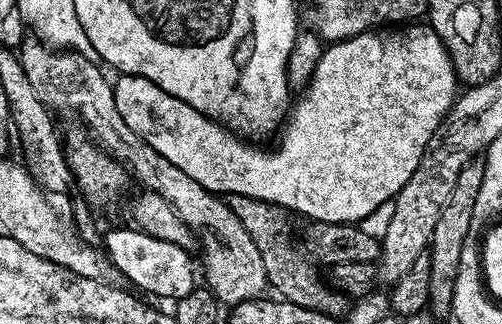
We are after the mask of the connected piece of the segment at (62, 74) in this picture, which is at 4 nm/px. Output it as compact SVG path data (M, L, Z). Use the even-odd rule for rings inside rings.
M28 36L19 48L18 58L22 63L22 70L25 71L26 79L32 84L33 91L36 92L36 98L42 105L52 111L63 109L65 111L75 111L79 113L84 121L82 124L95 136L99 147L110 153L115 160L127 170L132 178L140 181L142 188L149 193L161 195L165 203L175 212L180 219L197 234L197 241L203 244L203 269L207 272L206 288L214 293L215 297L227 307L234 307L242 301L254 301L264 296L263 292L268 292L267 272L265 271L265 259L261 259L261 251L257 251L257 243L253 243L253 235L233 215L233 211L227 206L226 200L220 194L211 193L201 183L195 179L189 179L181 167L173 167L169 159L157 155L147 144L137 136L125 123L121 113L117 110L115 99L115 90L112 82L106 79L105 72L98 62L95 62L84 52L76 50L56 50L46 46L37 37Z

